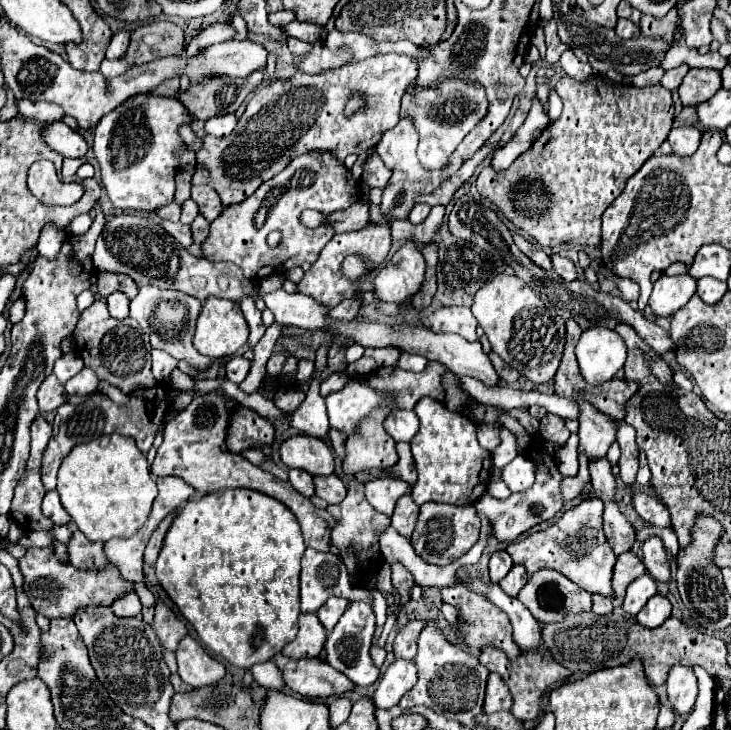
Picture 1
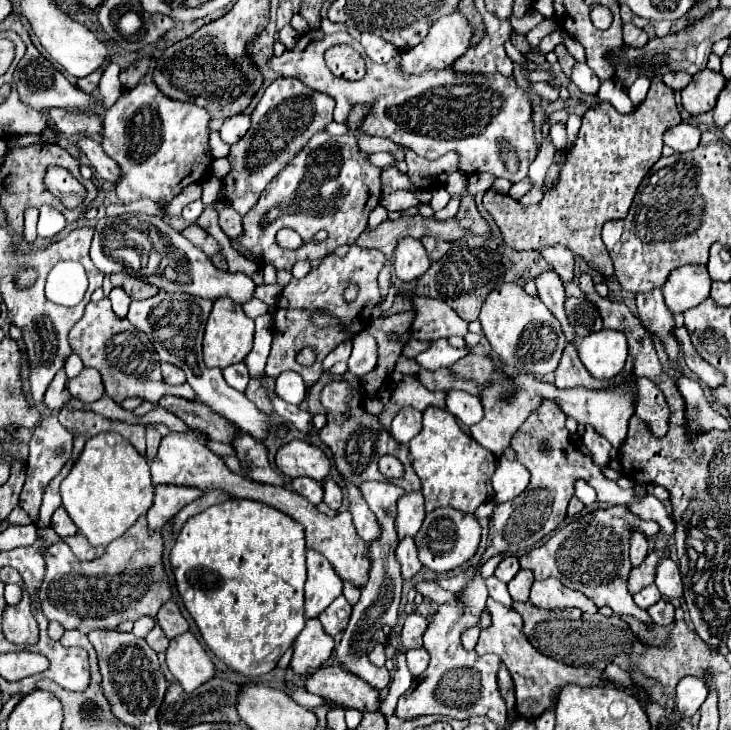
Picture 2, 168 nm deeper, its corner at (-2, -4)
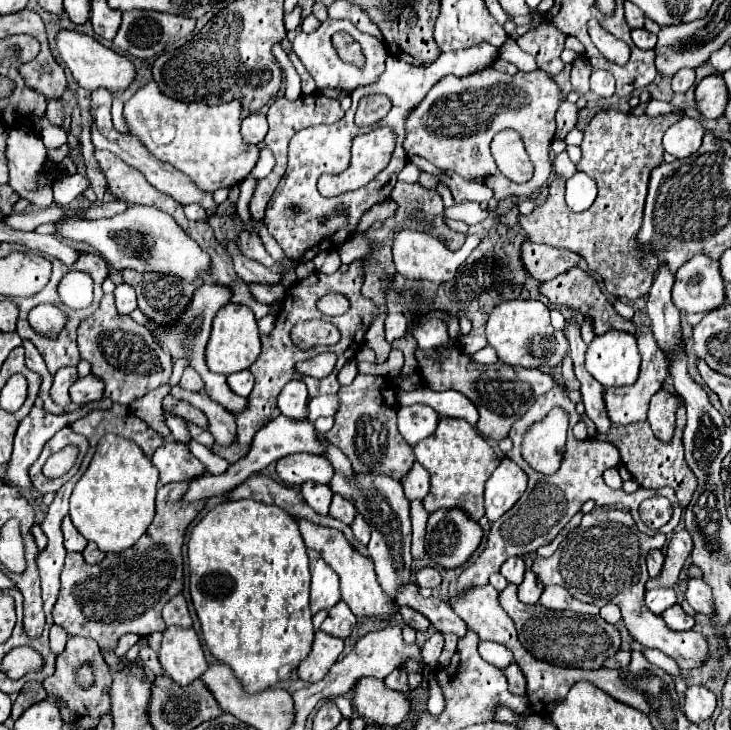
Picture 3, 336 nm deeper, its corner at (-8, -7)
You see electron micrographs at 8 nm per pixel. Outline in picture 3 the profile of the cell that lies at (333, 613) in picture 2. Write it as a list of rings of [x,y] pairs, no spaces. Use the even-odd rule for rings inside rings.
[[[340,601],[330,609],[330,613],[328,613],[328,617],[326,617],[326,621],[322,623],[320,629],[326,631],[328,635],[344,639],[344,637],[348,637],[352,633],[354,625],[356,625],[354,613],[348,609],[348,605],[344,601]]]

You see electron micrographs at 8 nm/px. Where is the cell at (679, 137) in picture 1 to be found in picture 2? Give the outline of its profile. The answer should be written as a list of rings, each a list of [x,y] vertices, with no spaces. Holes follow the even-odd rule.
[[[682,122],[664,134],[664,144],[676,152],[690,152],[700,144],[700,130],[698,126]]]

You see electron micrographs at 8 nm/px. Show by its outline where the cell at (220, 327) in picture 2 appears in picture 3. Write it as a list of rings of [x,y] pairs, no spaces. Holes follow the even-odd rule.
[[[234,303],[224,305],[214,317],[212,333],[206,345],[208,369],[222,375],[238,373],[238,371],[250,369],[250,365],[258,359],[258,355],[260,355],[260,335],[258,335],[258,325],[252,309],[246,305],[234,305]]]

